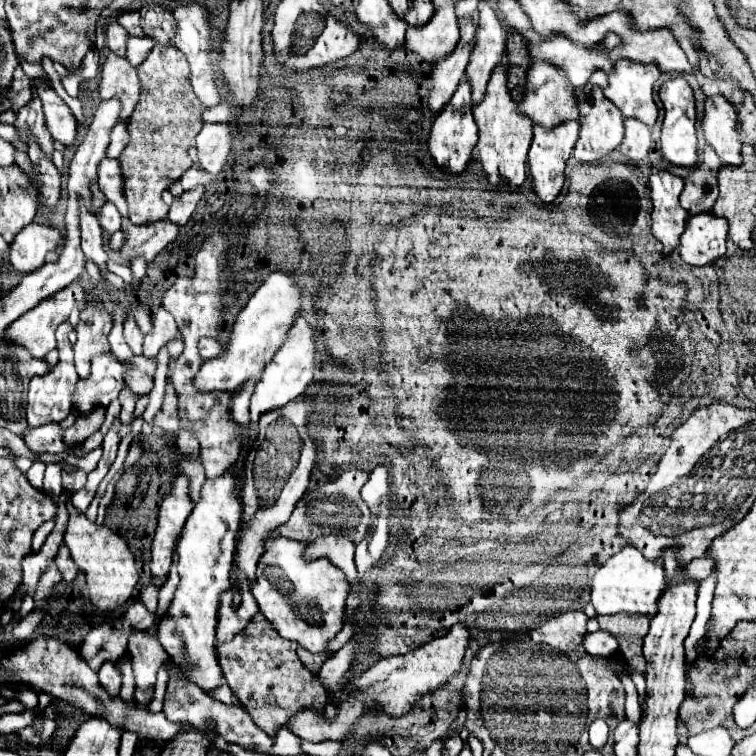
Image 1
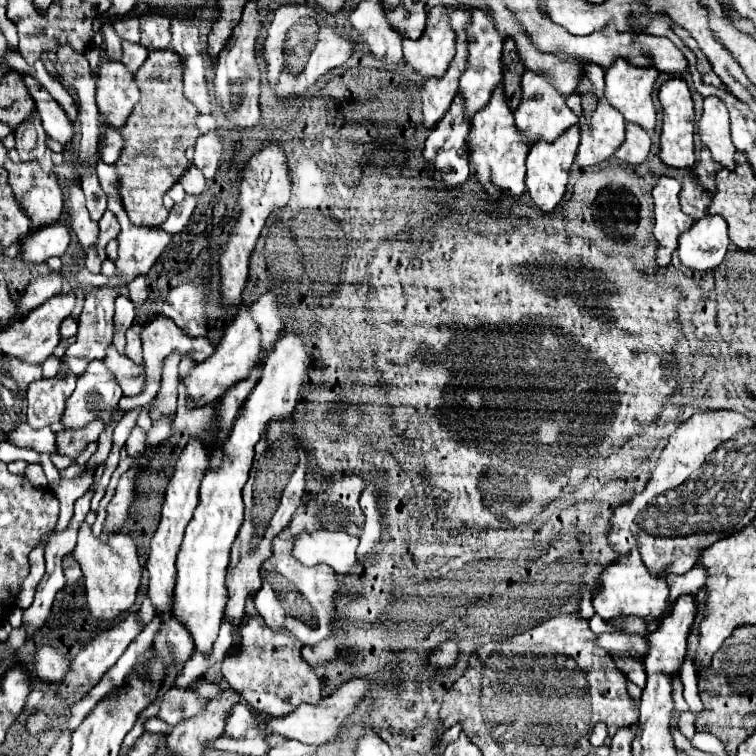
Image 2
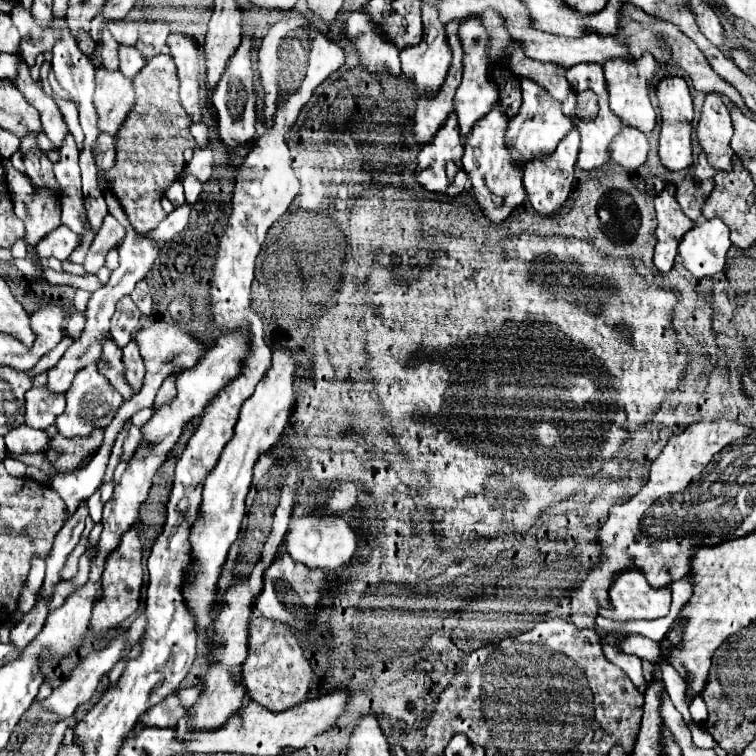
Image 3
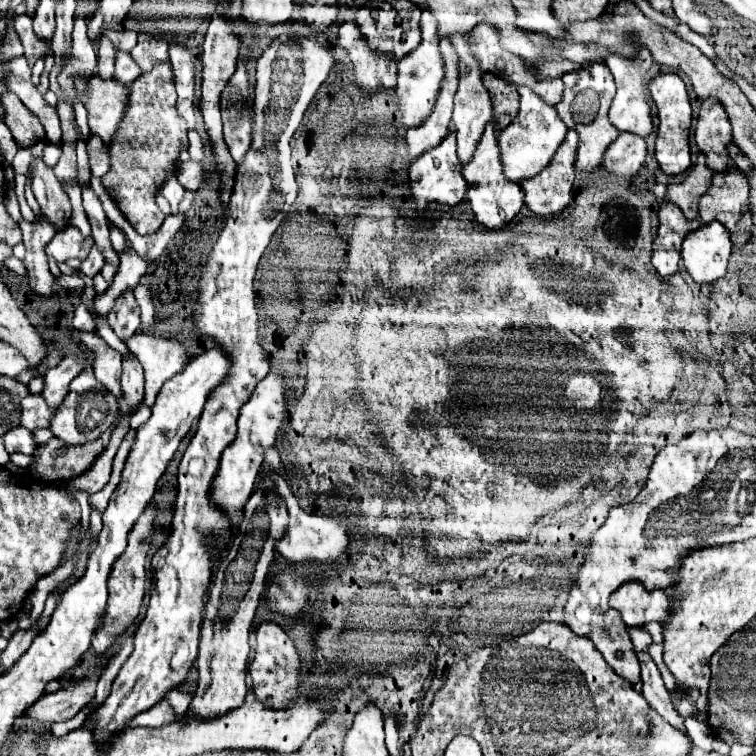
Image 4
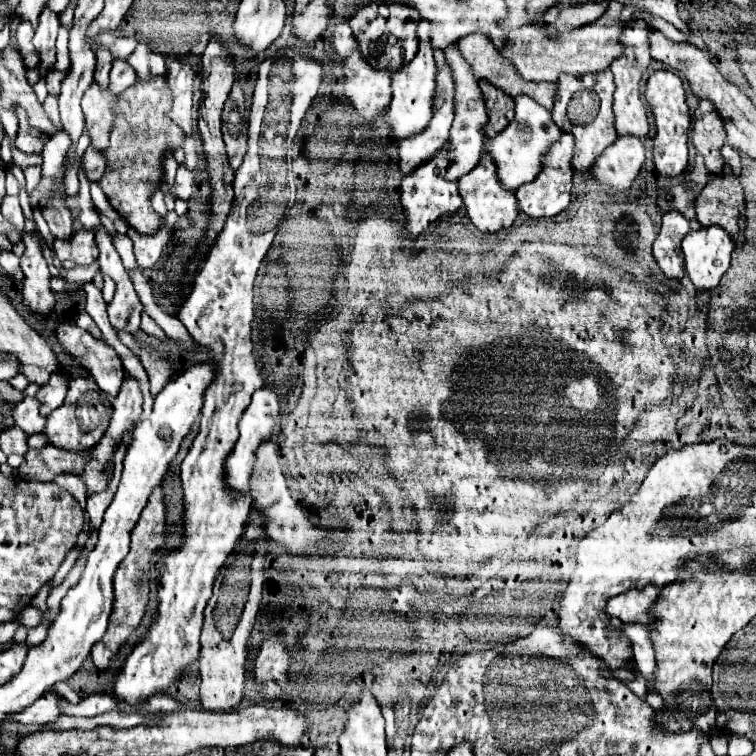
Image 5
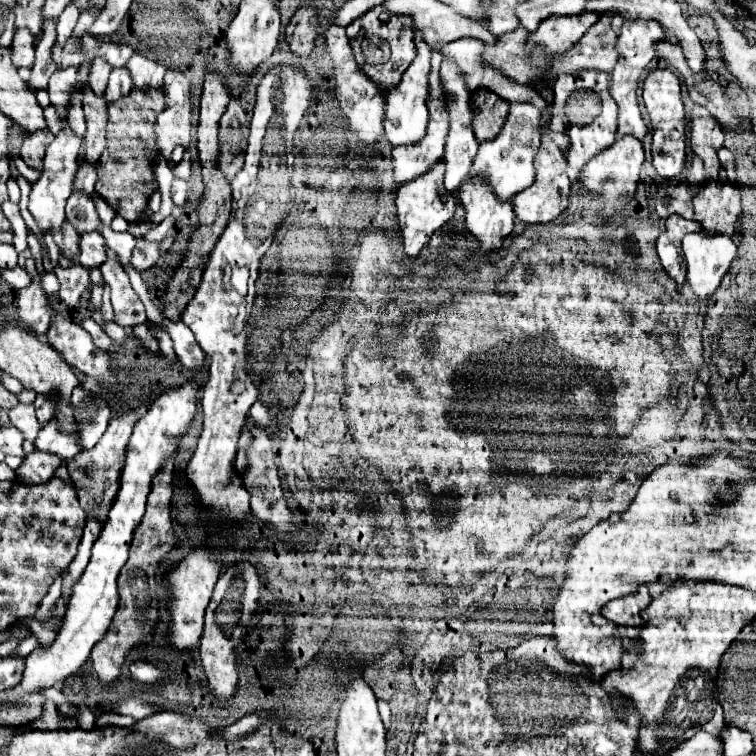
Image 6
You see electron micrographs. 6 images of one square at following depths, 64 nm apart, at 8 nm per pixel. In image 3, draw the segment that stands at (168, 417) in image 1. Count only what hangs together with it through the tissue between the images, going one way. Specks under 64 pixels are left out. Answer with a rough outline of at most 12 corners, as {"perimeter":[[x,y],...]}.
{"perimeter":[[172,372],[168,380],[160,386],[154,410],[174,400],[176,396],[176,376]]}

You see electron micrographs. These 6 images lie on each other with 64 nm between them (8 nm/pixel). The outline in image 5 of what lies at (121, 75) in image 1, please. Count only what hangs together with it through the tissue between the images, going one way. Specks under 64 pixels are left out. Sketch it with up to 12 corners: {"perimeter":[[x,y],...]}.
{"perimeter":[[92,82],[82,96],[92,146],[108,148],[118,96]]}

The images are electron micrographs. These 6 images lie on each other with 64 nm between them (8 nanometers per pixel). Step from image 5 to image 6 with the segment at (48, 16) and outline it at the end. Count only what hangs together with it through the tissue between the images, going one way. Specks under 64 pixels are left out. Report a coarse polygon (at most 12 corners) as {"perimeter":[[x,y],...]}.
{"perimeter":[[44,18],[36,42],[32,90],[48,88],[56,62],[56,20]]}

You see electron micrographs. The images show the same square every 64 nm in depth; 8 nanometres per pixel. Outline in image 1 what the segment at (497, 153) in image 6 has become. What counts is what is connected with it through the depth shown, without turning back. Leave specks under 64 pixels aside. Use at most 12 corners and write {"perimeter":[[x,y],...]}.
{"perimeter":[[532,60],[520,110],[554,126],[578,118],[568,76]]}

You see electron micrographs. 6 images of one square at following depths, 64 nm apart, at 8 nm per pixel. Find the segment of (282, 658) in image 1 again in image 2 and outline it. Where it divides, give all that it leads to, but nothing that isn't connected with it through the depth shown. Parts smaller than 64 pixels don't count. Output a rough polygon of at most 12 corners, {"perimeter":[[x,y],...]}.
{"perimeter":[[264,618],[222,660],[230,688],[268,716],[324,700],[302,644]]}

